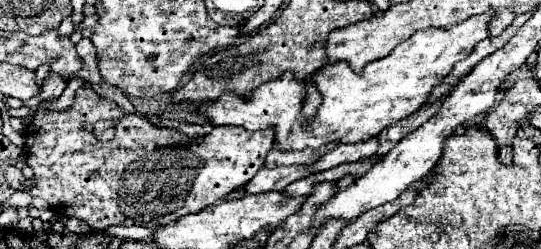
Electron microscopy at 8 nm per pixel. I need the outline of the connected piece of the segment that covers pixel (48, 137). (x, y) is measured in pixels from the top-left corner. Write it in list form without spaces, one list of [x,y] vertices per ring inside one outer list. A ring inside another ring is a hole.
[[[78,88],[74,106],[70,110],[36,110],[26,130],[26,164],[34,170],[34,184],[28,188],[28,194],[42,196],[54,212],[76,216],[88,222],[88,226],[92,228],[166,226],[168,222],[176,222],[186,214],[200,212],[222,200],[230,192],[242,188],[262,168],[264,158],[272,146],[272,128],[250,132],[240,126],[220,126],[214,128],[210,134],[190,142],[186,134],[178,130],[156,126],[140,114],[122,114],[122,110],[112,100],[98,96],[88,88]],[[98,120],[116,120],[114,140],[100,142],[94,138],[92,126]]]

